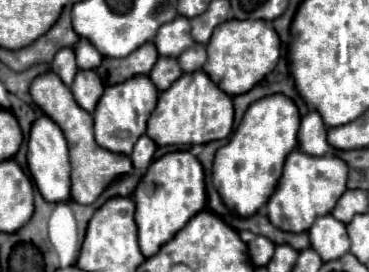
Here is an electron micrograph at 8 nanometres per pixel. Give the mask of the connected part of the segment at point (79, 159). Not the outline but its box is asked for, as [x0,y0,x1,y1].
[31,73,133,205]

